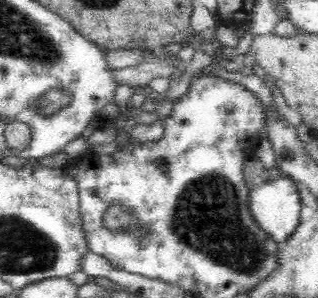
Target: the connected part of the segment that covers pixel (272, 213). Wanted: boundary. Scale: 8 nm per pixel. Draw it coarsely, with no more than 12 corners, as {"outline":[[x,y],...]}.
{"outline":[[289,176],[250,186],[249,205],[285,243],[302,220]]}

